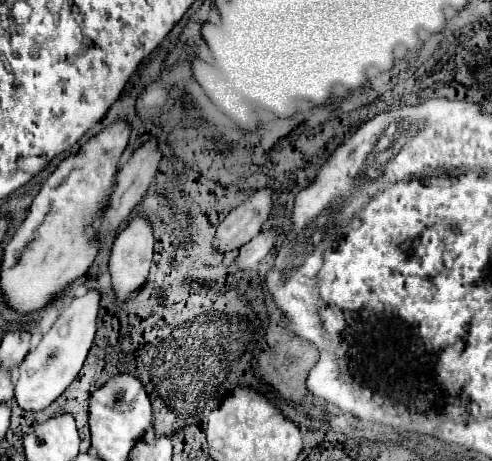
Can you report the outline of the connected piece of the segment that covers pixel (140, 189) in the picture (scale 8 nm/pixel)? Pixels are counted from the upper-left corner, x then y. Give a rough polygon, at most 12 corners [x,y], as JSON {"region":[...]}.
{"region":[[157,139],[135,149],[97,233],[115,231],[143,199],[161,163]]}

